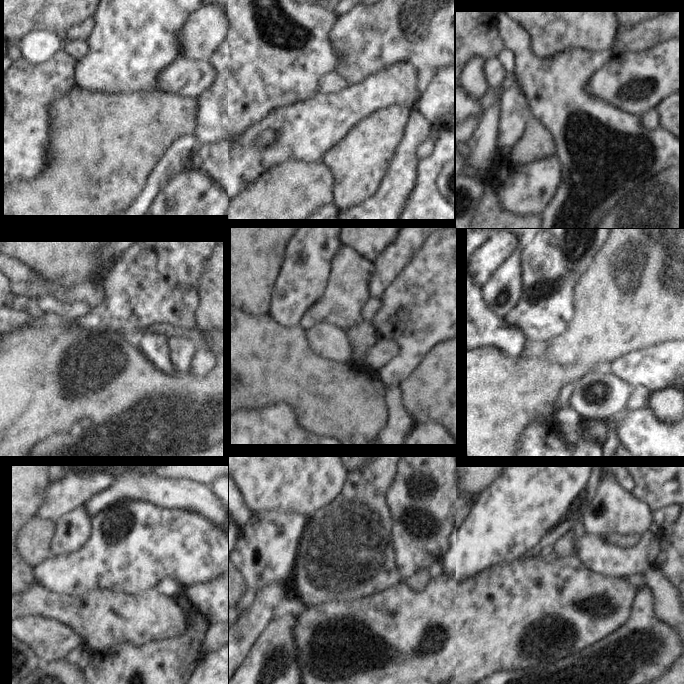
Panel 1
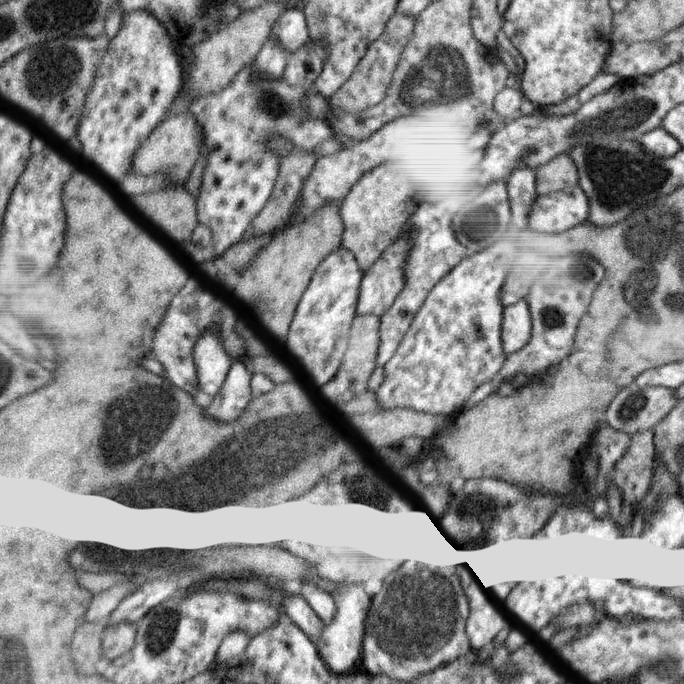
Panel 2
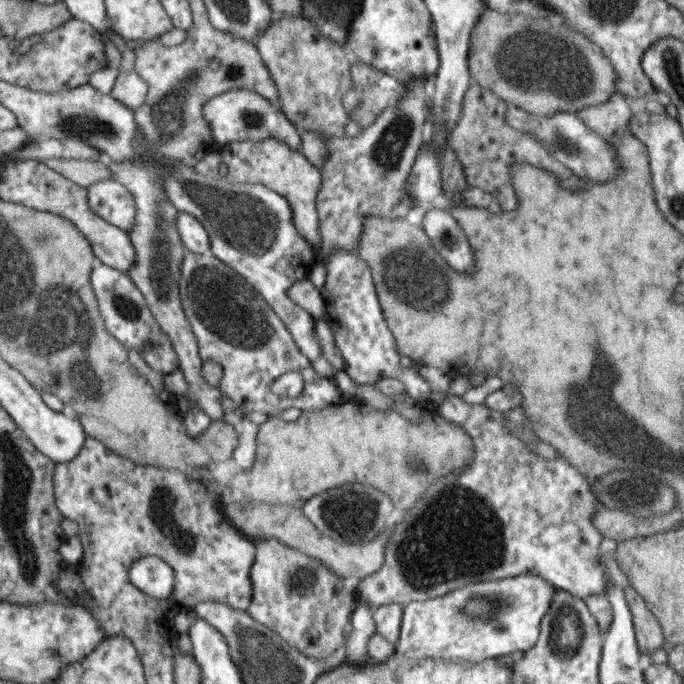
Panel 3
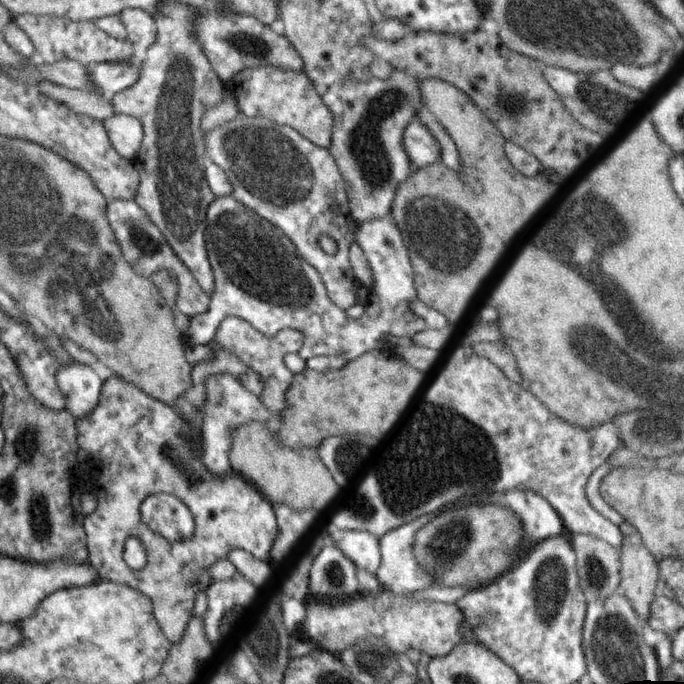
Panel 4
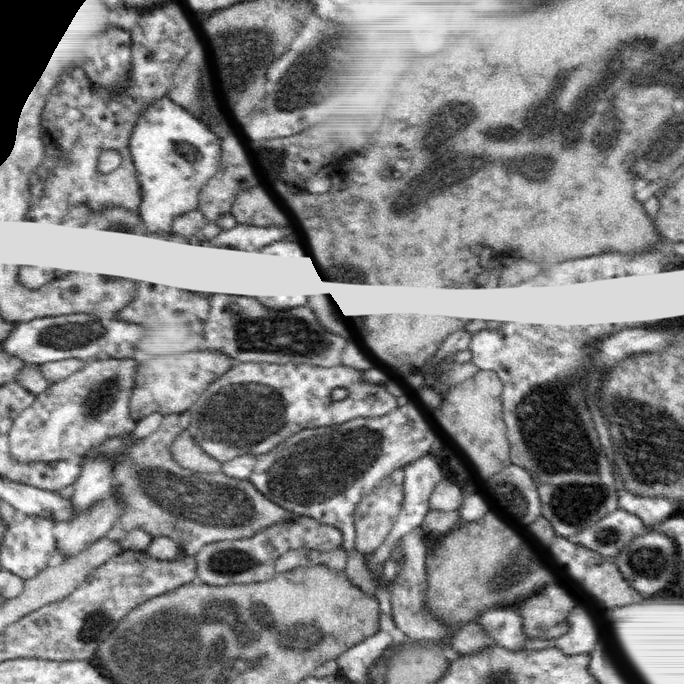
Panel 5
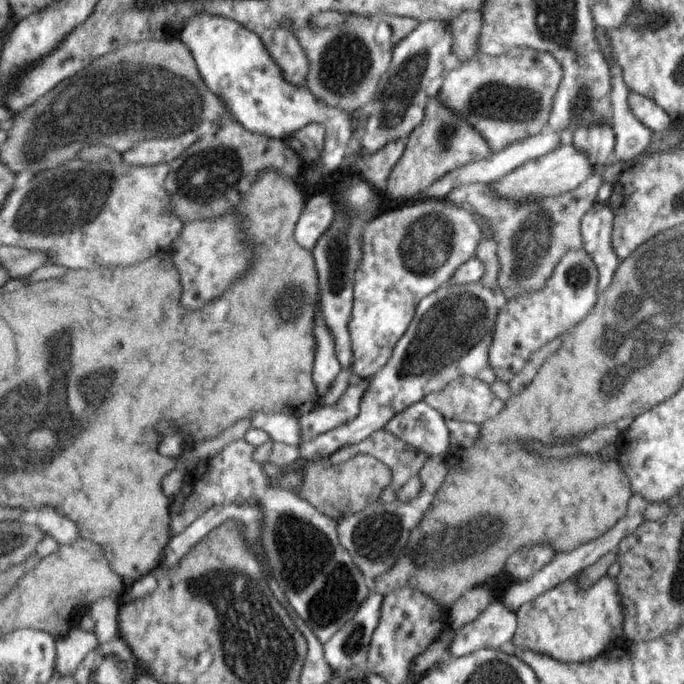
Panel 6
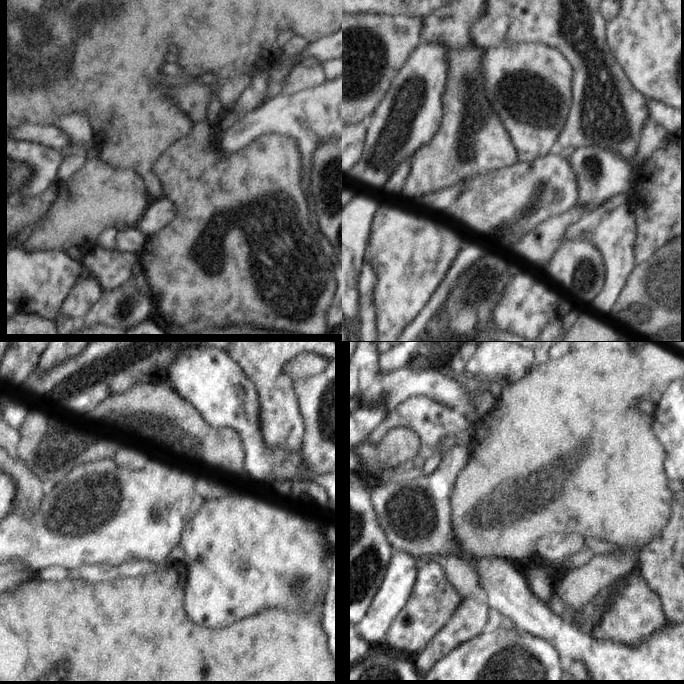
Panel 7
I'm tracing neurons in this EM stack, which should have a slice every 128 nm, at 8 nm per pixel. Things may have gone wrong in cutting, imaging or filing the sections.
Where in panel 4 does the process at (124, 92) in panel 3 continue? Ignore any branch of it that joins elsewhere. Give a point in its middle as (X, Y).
(140, 27)

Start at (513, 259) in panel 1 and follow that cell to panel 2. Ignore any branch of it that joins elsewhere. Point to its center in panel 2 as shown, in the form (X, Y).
(516, 320)

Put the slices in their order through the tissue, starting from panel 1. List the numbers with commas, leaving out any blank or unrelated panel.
1, 2, 3, 4, 5, 6, 7

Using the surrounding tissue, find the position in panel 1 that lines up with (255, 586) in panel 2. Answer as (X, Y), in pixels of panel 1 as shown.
(198, 516)

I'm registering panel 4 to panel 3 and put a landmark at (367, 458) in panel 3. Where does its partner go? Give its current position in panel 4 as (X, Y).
(386, 405)

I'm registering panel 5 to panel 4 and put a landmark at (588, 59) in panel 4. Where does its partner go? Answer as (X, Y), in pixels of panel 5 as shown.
(246, 91)

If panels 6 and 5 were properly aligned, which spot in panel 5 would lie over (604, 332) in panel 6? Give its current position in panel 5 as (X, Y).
(255, 604)

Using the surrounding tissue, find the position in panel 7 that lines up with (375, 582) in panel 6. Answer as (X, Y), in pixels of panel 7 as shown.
(405, 553)

